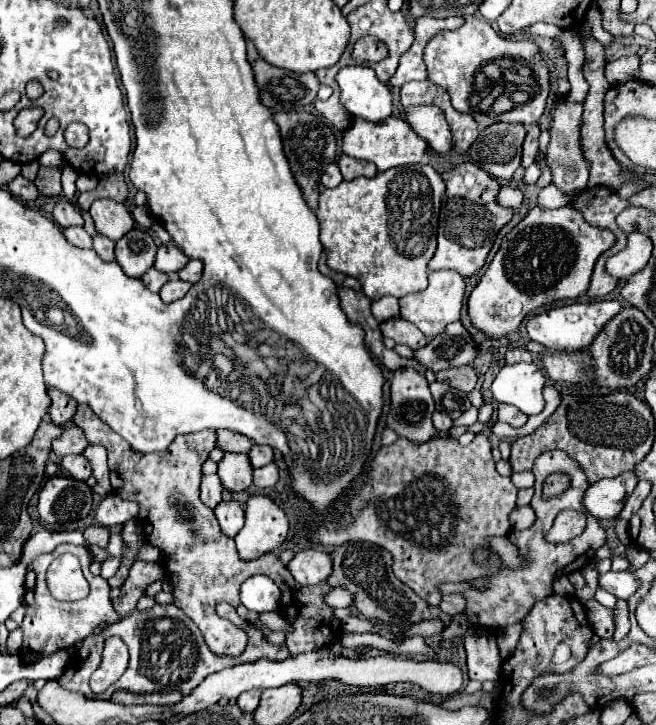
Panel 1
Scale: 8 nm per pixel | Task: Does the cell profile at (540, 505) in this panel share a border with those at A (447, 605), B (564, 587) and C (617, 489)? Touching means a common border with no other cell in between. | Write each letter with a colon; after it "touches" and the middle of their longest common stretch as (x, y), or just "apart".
A: touches (464, 602)
B: touches (554, 580)
C: touches (582, 498)

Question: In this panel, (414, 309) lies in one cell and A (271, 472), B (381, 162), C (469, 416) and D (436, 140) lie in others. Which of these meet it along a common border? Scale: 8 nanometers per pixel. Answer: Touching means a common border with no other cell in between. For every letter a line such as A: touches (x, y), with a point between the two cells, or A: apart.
A: apart
B: apart
C: apart
D: apart

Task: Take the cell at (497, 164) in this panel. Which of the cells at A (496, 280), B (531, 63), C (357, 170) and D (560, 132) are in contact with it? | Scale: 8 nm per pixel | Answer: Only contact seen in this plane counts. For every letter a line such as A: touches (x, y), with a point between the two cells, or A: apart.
A: apart
B: touches (503, 121)
C: apart
D: apart

